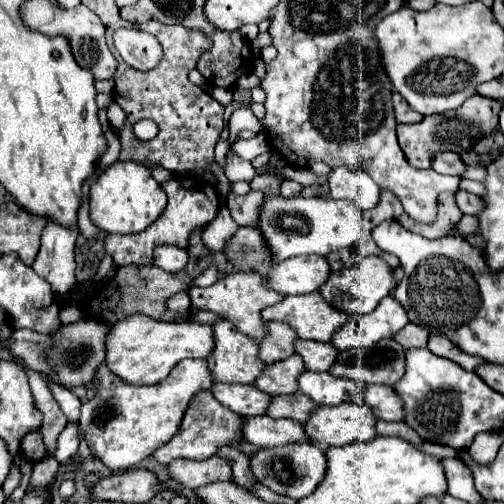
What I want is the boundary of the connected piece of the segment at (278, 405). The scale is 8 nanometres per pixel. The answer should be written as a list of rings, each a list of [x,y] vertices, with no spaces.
[[[298,392],[298,394],[274,396],[266,414],[272,418],[292,418],[304,424],[314,412],[314,408],[316,408],[316,402],[308,400],[308,396]]]

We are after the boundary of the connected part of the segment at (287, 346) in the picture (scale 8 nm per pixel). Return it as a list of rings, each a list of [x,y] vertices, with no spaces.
[[[268,322],[268,336],[260,340],[260,360],[266,364],[280,362],[294,354],[292,344],[298,340],[296,330],[284,322]]]

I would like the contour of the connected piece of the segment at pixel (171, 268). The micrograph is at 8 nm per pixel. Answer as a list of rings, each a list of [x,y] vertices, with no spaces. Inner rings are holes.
[[[160,244],[154,252],[154,264],[166,272],[178,272],[188,262],[188,252],[172,244]]]

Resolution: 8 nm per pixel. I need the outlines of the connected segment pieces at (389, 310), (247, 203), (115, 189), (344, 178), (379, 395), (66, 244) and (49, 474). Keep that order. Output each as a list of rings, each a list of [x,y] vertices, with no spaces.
[[[386,296],[374,312],[366,316],[350,316],[350,320],[334,334],[332,344],[338,350],[370,348],[382,338],[392,338],[408,324],[408,314],[400,302]]]
[[[250,190],[244,196],[236,196],[236,194],[228,194],[228,210],[230,216],[234,218],[236,224],[240,226],[254,226],[258,216],[260,216],[260,206],[262,206],[264,194],[260,190]]]
[[[114,162],[90,186],[90,218],[110,234],[134,234],[146,230],[166,208],[166,192],[152,178],[150,170],[136,162]]]
[[[338,166],[330,172],[328,184],[332,198],[352,200],[362,210],[374,208],[380,200],[378,184],[374,184],[374,180],[362,168],[350,170],[346,166]]]
[[[368,384],[364,402],[380,420],[404,420],[404,402],[400,400],[400,396],[396,396],[396,390],[392,386]]]
[[[48,222],[42,232],[42,246],[32,270],[50,282],[54,296],[64,304],[66,294],[76,286],[76,262],[74,244],[78,232],[74,228],[64,228],[56,222]]]
[[[44,458],[44,460],[40,460],[40,462],[34,466],[34,472],[32,472],[32,480],[30,480],[30,484],[28,484],[28,490],[48,486],[50,480],[54,478],[58,466],[60,466],[60,464],[58,464],[56,458]]]

